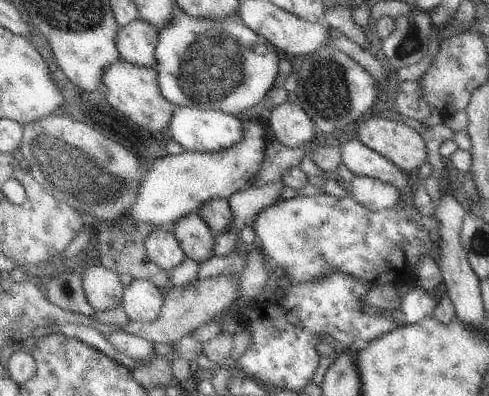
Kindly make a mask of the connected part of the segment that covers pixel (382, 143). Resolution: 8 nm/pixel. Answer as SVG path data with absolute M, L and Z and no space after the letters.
M373 114L357 128L358 139L409 175L427 162L424 138L402 121Z

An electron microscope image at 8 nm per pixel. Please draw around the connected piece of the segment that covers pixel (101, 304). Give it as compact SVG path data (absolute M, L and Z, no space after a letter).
M94 262L81 268L81 273L86 298L95 311L107 311L121 306L125 286L116 271Z

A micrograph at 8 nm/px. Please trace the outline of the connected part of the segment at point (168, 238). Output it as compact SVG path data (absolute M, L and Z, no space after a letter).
M155 228L148 235L145 251L150 262L167 271L173 271L187 257L180 248L174 233L160 228Z

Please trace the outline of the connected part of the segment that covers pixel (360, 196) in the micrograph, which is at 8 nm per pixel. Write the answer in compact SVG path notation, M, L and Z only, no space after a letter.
M354 175L350 183L350 194L371 211L392 208L403 196L395 186L366 175Z

